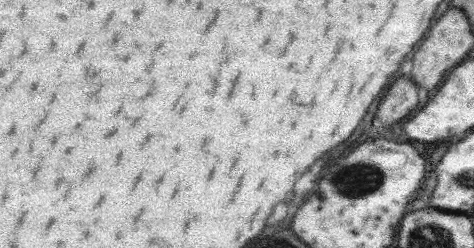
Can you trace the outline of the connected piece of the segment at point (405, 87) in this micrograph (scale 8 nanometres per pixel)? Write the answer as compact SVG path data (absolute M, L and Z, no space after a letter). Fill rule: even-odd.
M399 77L383 95L383 99L377 105L377 119L382 125L393 125L396 121L402 121L405 115L409 115L417 105L417 87L414 81L405 77Z

